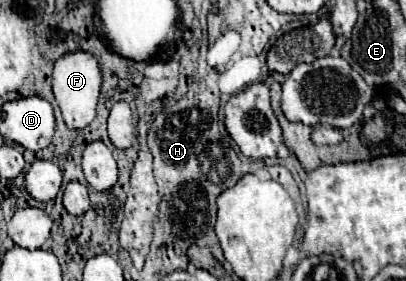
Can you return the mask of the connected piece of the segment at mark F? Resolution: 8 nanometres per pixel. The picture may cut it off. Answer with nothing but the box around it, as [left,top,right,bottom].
[53,52,101,128]

